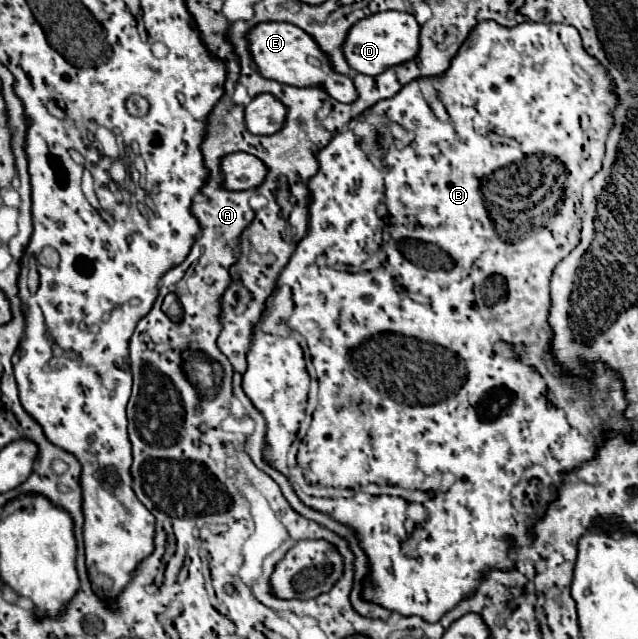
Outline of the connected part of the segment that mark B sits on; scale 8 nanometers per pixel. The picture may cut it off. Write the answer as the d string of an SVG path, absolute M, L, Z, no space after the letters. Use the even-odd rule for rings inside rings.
M482 21L470 33L466 43L460 47L460 51L452 59L446 75L442 75L438 81L434 79L434 85L438 85L438 97L450 115L450 123L442 123L432 115L432 109L428 107L424 97L416 91L416 83L404 85L392 99L384 99L374 107L374 113L384 113L390 121L396 121L402 127L416 133L416 139L406 149L390 151L386 155L382 169L374 167L370 157L360 147L360 139L354 135L352 129L346 129L346 131L334 135L334 139L318 153L320 169L308 183L308 187L312 191L310 231L298 243L294 255L290 257L288 265L284 267L284 271L280 273L280 279L278 279L280 283L286 283L292 287L294 313L290 317L290 327L298 329L300 335L306 337L312 362L302 351L300 343L292 337L274 337L274 335L256 337L248 351L248 371L244 373L244 381L242 381L246 395L250 397L254 407L260 413L264 413L264 419L268 425L266 459L278 471L284 473L295 493L306 505L310 505L322 513L328 513L330 517L338 519L344 525L354 527L356 533L360 535L360 543L362 543L364 551L368 553L368 559L372 565L370 581L364 587L364 597L374 603L380 603L382 607L396 611L400 615L420 615L422 619L426 619L430 623L438 621L446 611L450 611L454 605L458 605L458 601L462 597L472 595L484 571L494 569L494 567L496 569L512 567L512 563L508 561L508 555L506 555L508 553L506 537L512 535L516 545L526 545L532 541L526 535L526 517L520 515L512 505L512 489L522 479L524 471L530 469L532 465L542 465L556 486L562 479L562 475L594 457L594 443L588 437L584 437L578 429L570 427L566 413L552 403L554 401L552 395L546 395L546 379L532 367L528 349L538 339L546 337L546 331L550 331L550 325L546 321L548 305L550 305L550 289L548 289L550 275L552 275L552 269L556 267L556 263L562 261L580 241L580 221L584 215L580 191L582 191L582 185L586 181L590 181L596 171L600 171L606 135L612 127L610 109L616 105L616 97L612 93L612 81L608 79L606 69L600 67L598 61L592 59L582 49L580 35L572 25L558 25L558 23L550 23L550 25L548 23L520 23L510 29L510 27L498 25L496 21ZM510 163L514 163L514 243L506 243L498 237L496 227L494 227L488 207L486 207L486 199L482 195L482 181L488 175L492 175L496 169L502 169ZM384 199L388 203L388 211L392 213L390 221L396 227L390 227L388 221L378 219L376 211ZM380 249L382 249L382 261L380 261L378 269L368 269L368 271L360 271L360 273L352 273L346 269L346 267L360 267L366 259L370 259L370 255L378 253ZM490 275L506 277L506 285L508 285L506 301L502 301L494 307L486 307L482 303L482 283ZM428 341L442 345L442 347L426 347ZM446 473L452 473L454 476L447 478L444 476ZM370 483L400 485L404 489L422 489L422 491L426 491L426 494L420 490L403 490L404 499L390 497L390 495L370 495L370 493L362 491L362 487L370 485ZM392 601L404 603L404 605L392 605Z

